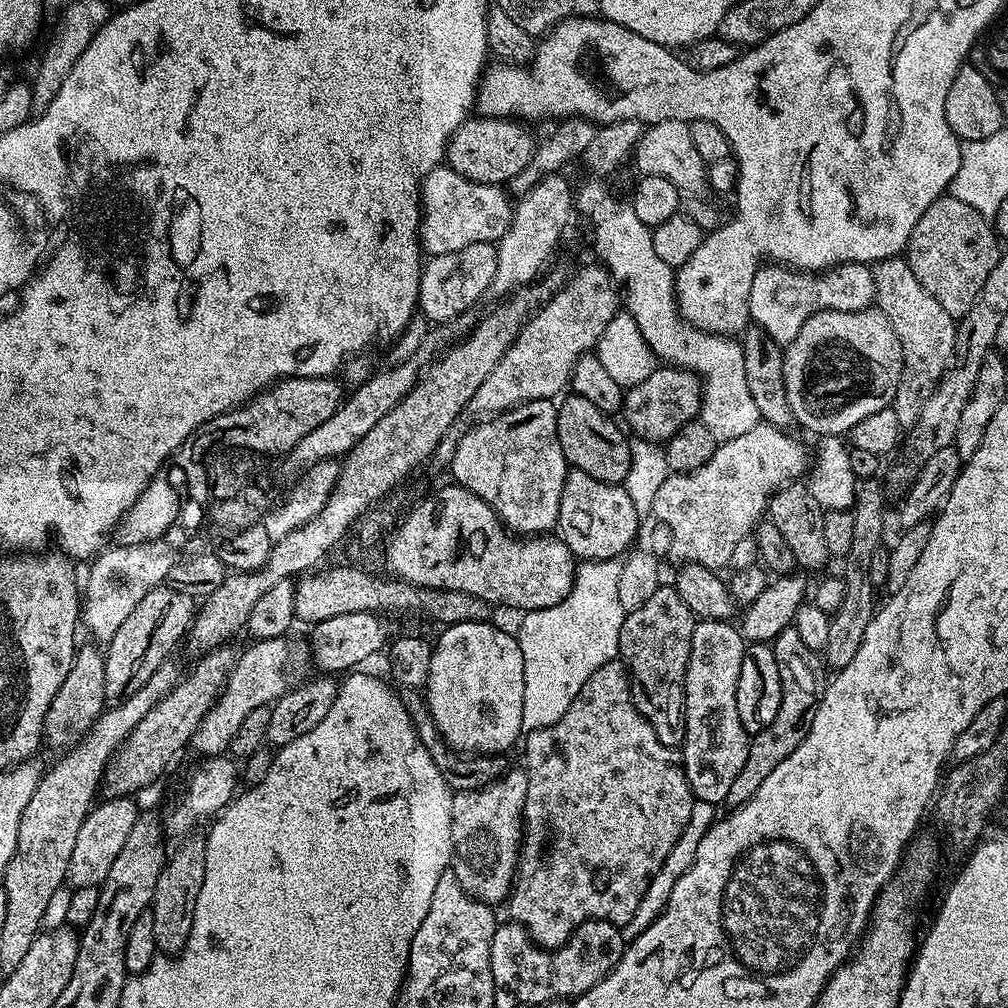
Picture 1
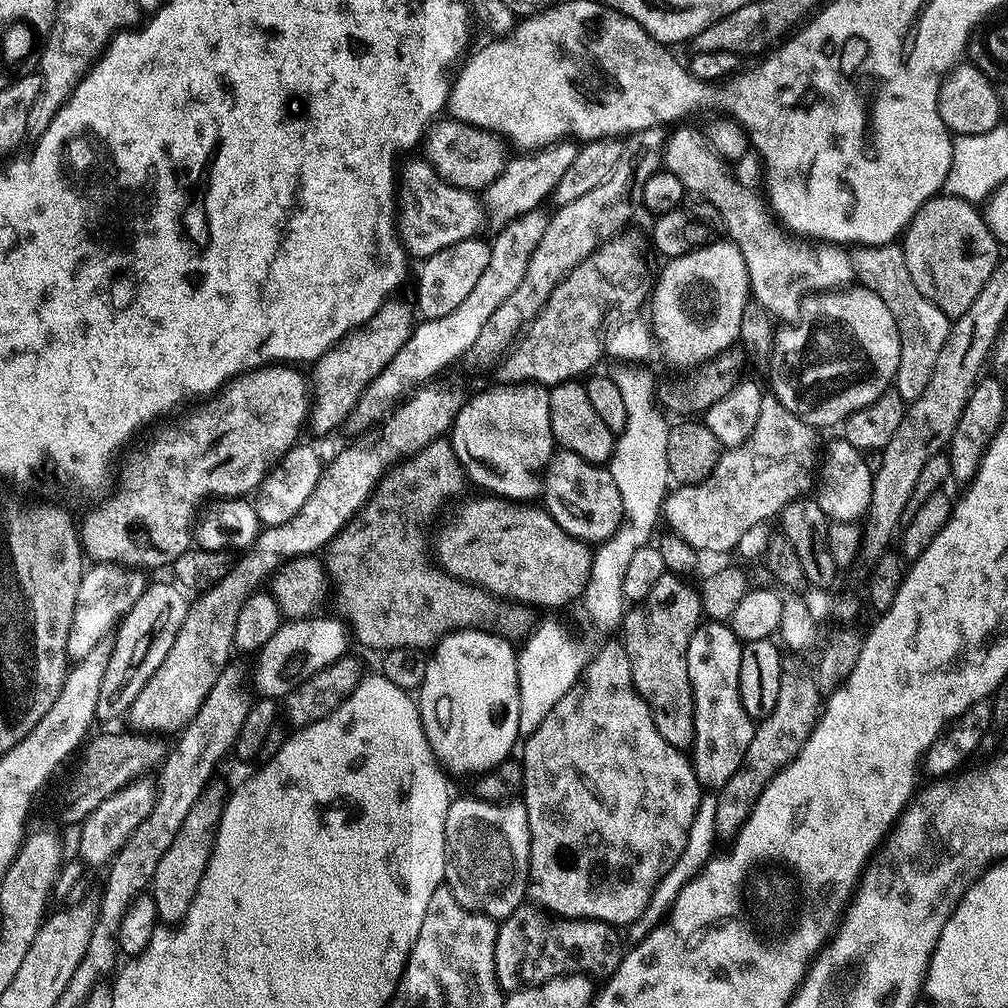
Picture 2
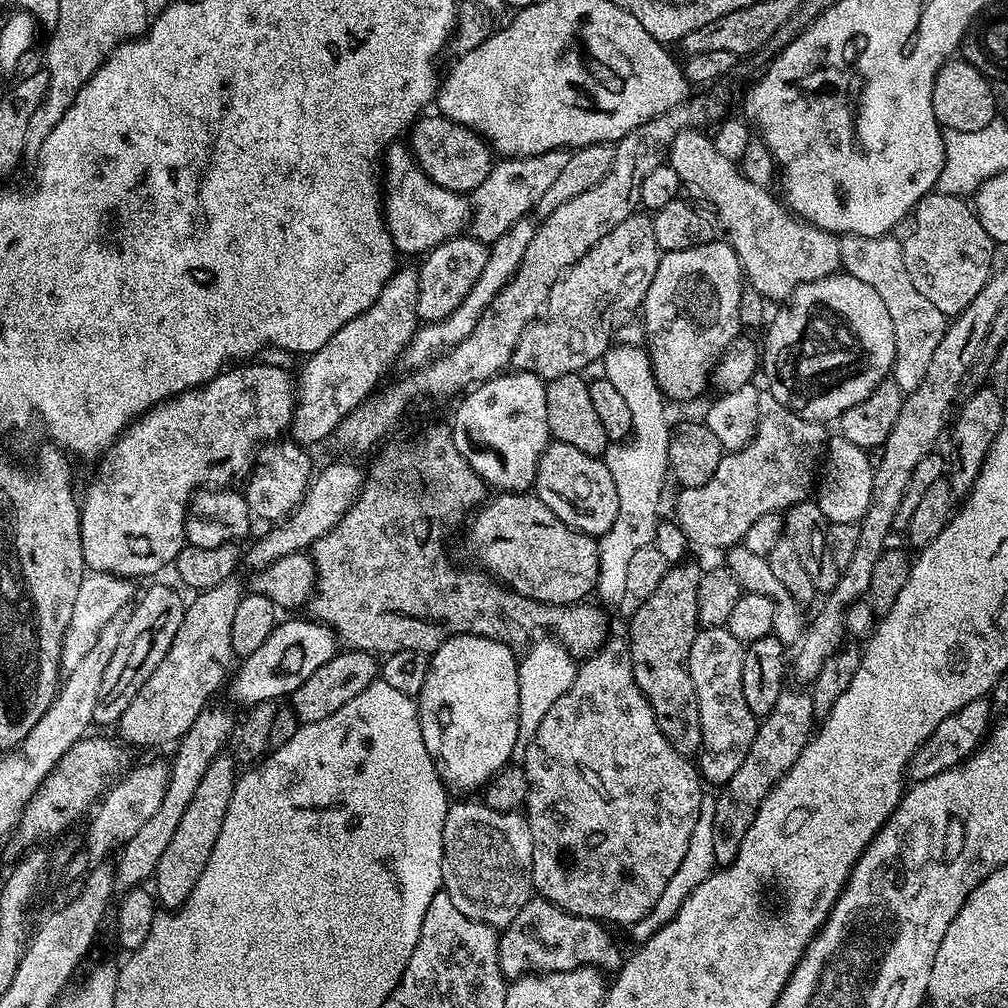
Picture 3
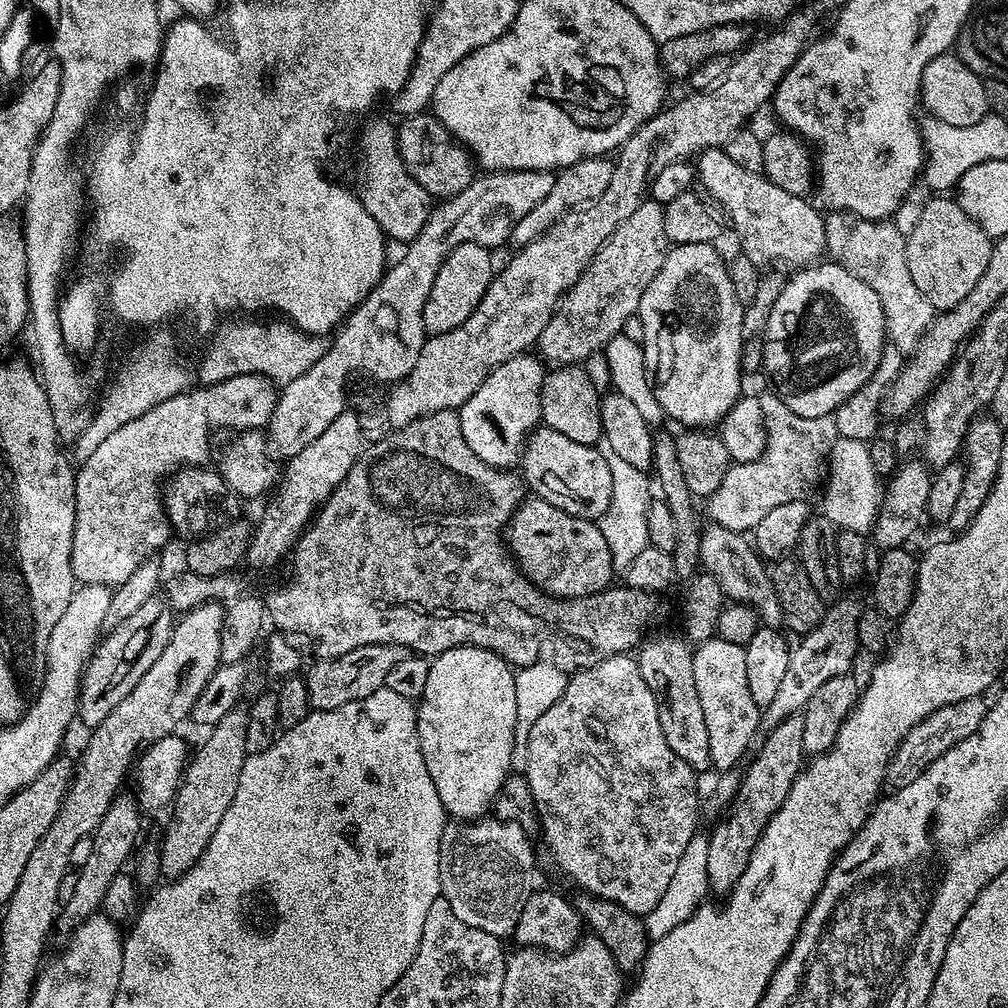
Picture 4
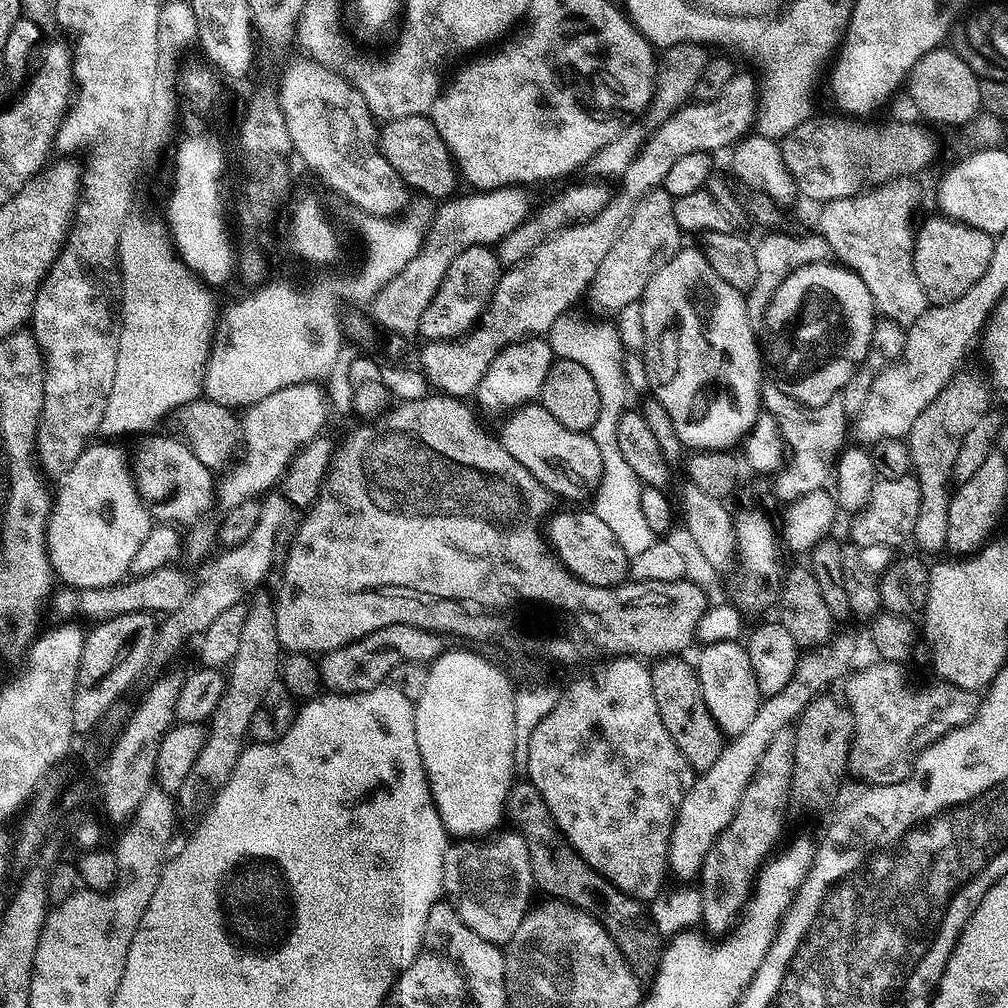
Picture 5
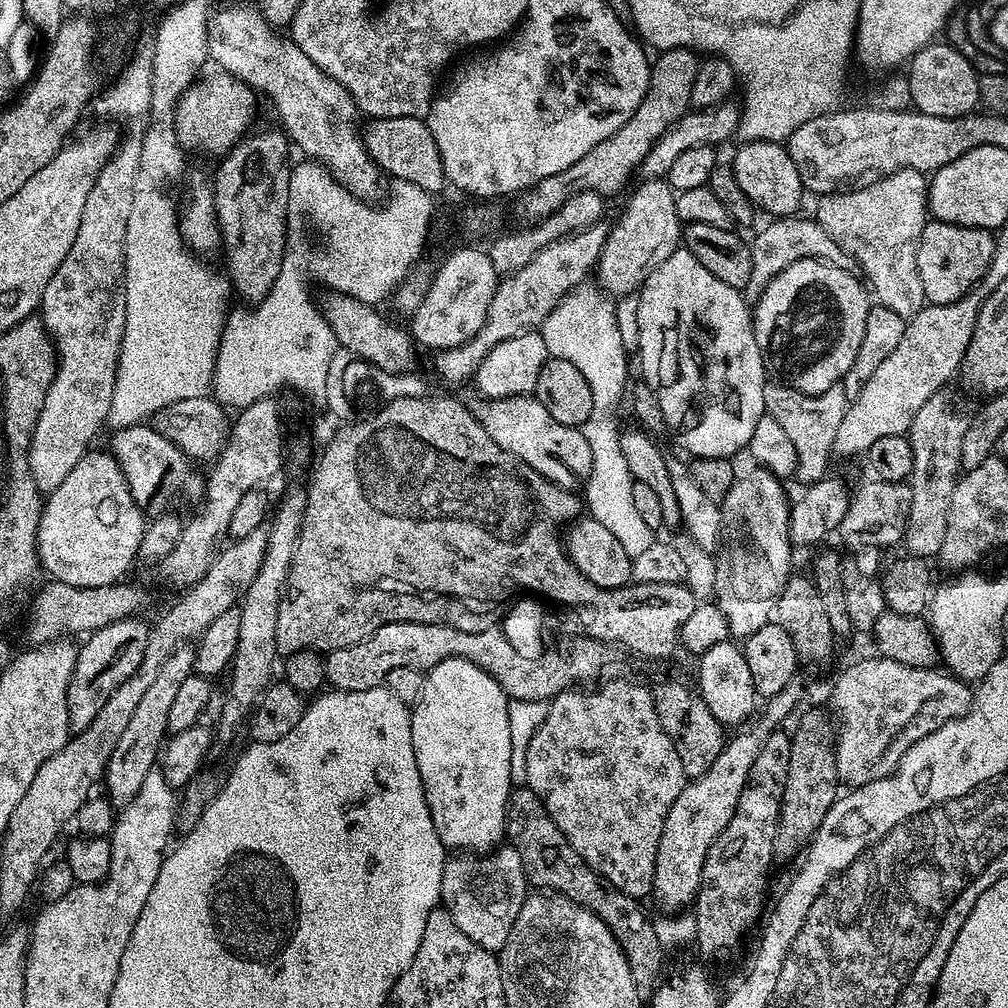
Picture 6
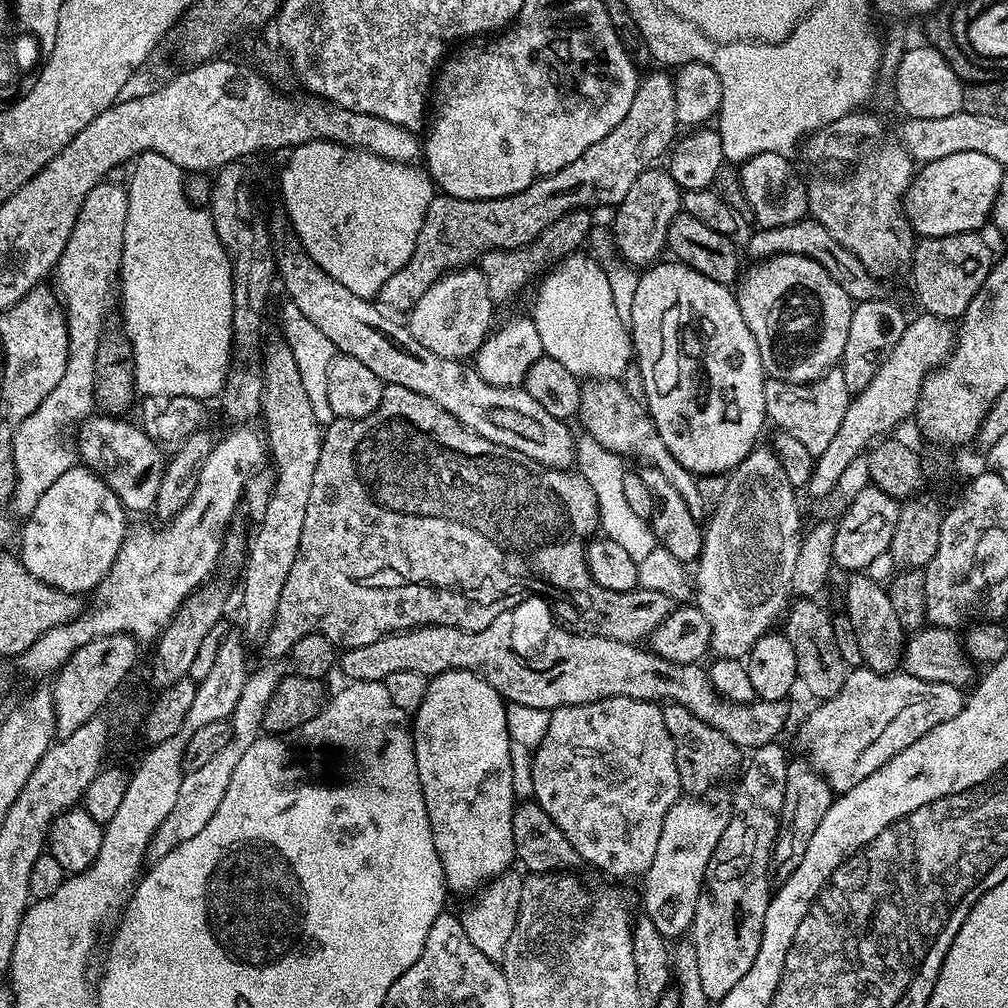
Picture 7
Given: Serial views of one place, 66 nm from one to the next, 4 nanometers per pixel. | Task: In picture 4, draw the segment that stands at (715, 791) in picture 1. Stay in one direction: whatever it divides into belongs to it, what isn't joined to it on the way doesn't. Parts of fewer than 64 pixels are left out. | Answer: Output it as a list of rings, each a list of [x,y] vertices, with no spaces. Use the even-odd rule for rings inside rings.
[[[719,638],[701,640],[692,653],[694,662],[694,686],[698,686],[698,699],[702,701],[702,715],[706,718],[706,734],[710,734],[711,767],[717,770],[732,770],[737,766],[744,751],[752,742],[756,732],[761,729],[761,705],[754,702],[750,695],[750,685],[746,678],[746,654],[744,645],[726,642]]]

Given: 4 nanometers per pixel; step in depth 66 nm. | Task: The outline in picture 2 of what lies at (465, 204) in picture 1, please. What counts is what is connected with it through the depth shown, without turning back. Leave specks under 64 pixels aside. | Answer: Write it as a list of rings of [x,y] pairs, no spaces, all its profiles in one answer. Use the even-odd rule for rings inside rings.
[[[427,159],[412,160],[403,165],[398,180],[398,231],[404,251],[412,258],[423,258],[454,246],[454,242],[471,240],[480,223],[486,220],[486,208],[481,197],[465,188],[446,182],[433,170]]]

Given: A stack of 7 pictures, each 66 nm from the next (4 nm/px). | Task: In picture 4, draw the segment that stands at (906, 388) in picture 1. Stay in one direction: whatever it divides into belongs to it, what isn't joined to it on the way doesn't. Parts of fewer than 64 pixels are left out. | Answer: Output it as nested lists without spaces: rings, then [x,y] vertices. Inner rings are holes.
[[[835,210],[824,216],[824,225],[827,255],[847,272],[854,274],[854,278],[866,282],[874,294],[878,294],[891,343],[900,352],[912,354],[919,346],[924,332],[932,325],[934,309],[922,290],[914,286],[914,278],[910,278],[910,266],[906,266],[904,249],[905,233],[900,233],[892,222],[863,220],[851,212]]]

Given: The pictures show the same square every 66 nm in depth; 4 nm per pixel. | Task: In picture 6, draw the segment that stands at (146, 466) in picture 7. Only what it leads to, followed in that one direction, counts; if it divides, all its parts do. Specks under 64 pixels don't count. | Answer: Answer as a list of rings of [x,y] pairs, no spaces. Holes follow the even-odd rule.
[[[147,423],[131,424],[125,428],[117,428],[111,433],[112,448],[110,455],[120,464],[120,469],[134,502],[145,513],[157,514],[169,511],[173,507],[176,496],[184,492],[188,500],[199,501],[206,491],[206,480],[195,472],[193,461],[174,442],[162,438]]]

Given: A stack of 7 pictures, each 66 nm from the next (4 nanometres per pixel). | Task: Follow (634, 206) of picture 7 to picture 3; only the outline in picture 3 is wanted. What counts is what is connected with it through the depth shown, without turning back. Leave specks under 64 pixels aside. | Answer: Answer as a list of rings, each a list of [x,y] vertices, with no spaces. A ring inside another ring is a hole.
[[[639,214],[628,216],[626,222],[614,226],[614,230],[610,230],[610,234],[606,234],[606,238],[602,238],[596,243],[594,251],[587,252],[586,255],[584,255],[569,272],[565,272],[560,281],[552,287],[550,294],[548,295],[548,302],[544,305],[542,315],[528,325],[524,337],[520,339],[518,346],[513,350],[511,367],[516,370],[527,369],[527,371],[534,373],[535,376],[540,377],[540,379],[545,382],[558,378],[562,374],[570,374],[571,372],[583,373],[585,371],[584,368],[590,367],[595,360],[597,363],[597,361],[603,357],[604,353],[608,351],[610,345],[613,343],[617,328],[631,317],[628,315],[630,315],[636,307],[637,311],[637,309],[649,299],[650,293],[653,291],[656,282],[656,271],[658,270],[660,263],[662,263],[662,253],[660,250],[660,243],[656,237],[656,225],[653,217],[651,215],[639,216]]]

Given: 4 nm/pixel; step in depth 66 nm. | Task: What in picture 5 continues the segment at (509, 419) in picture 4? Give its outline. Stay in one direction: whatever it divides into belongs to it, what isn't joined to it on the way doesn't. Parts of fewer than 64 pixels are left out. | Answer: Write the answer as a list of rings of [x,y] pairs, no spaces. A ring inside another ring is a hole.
[[[529,338],[519,340],[506,346],[490,362],[490,370],[476,387],[475,399],[480,399],[480,404],[488,412],[511,413],[513,410],[523,408],[529,402],[540,399],[540,387],[546,382],[546,374],[550,370],[554,353],[552,345],[544,338]]]

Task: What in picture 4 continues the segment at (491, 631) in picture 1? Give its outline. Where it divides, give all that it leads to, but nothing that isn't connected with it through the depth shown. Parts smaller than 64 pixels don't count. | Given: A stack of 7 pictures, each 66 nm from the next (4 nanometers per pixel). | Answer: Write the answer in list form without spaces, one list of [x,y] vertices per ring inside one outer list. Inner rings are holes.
[[[463,644],[460,648],[451,648],[445,652],[441,652],[435,657],[429,666],[429,677],[426,679],[424,693],[418,699],[418,707],[416,709],[416,725],[418,726],[418,742],[422,750],[422,758],[426,758],[426,770],[430,770],[430,778],[434,782],[434,786],[438,790],[438,798],[442,802],[445,813],[453,821],[471,822],[479,820],[485,815],[484,812],[493,807],[496,802],[498,790],[504,784],[504,780],[510,774],[510,754],[514,746],[514,722],[518,714],[518,701],[514,698],[514,690],[516,689],[516,678],[514,669],[511,664],[507,664],[498,654],[494,654],[488,648],[476,648],[472,644]]]

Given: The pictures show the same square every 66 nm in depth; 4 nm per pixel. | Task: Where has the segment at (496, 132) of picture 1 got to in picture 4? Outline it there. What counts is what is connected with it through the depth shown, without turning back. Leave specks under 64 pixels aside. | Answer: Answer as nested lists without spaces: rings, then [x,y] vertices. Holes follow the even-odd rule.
[[[421,114],[418,116],[406,116],[399,121],[398,131],[396,133],[396,145],[402,156],[402,162],[406,166],[406,170],[416,179],[422,186],[422,190],[426,190],[429,196],[437,201],[443,202],[449,200],[451,196],[462,194],[462,190],[466,190],[466,186],[470,186],[474,179],[474,157],[459,140],[452,137],[452,132],[446,130],[446,126],[442,126],[442,122],[437,120],[431,114]]]

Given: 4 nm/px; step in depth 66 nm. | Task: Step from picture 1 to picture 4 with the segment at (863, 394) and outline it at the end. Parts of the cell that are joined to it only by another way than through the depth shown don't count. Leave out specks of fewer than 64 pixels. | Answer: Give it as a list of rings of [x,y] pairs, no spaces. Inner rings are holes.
[[[827,263],[805,268],[793,275],[796,276],[793,280],[785,279],[778,311],[773,310],[768,316],[767,342],[783,342],[784,348],[792,348],[792,352],[800,352],[800,348],[808,352],[816,344],[816,324],[828,324],[828,316],[836,316],[836,380],[832,380],[832,404],[790,405],[790,410],[800,416],[832,416],[850,394],[872,377],[886,347],[884,311],[878,294],[839,264]]]

